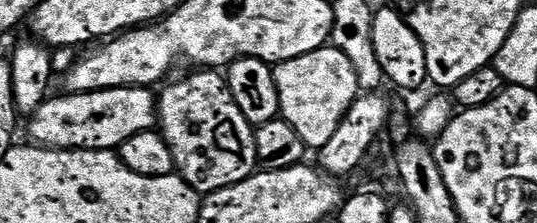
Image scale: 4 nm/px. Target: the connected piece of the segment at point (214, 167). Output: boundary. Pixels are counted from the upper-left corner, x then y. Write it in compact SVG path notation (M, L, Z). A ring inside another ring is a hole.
M215 70L195 73L159 94L158 123L162 138L171 148L176 171L197 193L206 196L247 179L259 163L255 128L235 104L228 79Z

